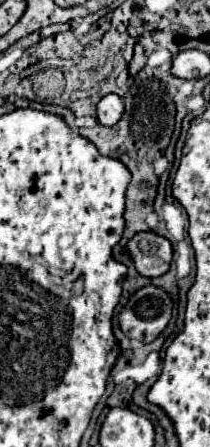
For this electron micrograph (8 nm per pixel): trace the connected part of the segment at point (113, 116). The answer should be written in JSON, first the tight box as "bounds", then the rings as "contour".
{"bounds":[98,95,124,127],"contour":[[[106,95],[102,97],[102,101],[98,103],[98,121],[106,127],[112,127],[120,121],[120,117],[124,115],[124,103],[118,95]]]}

